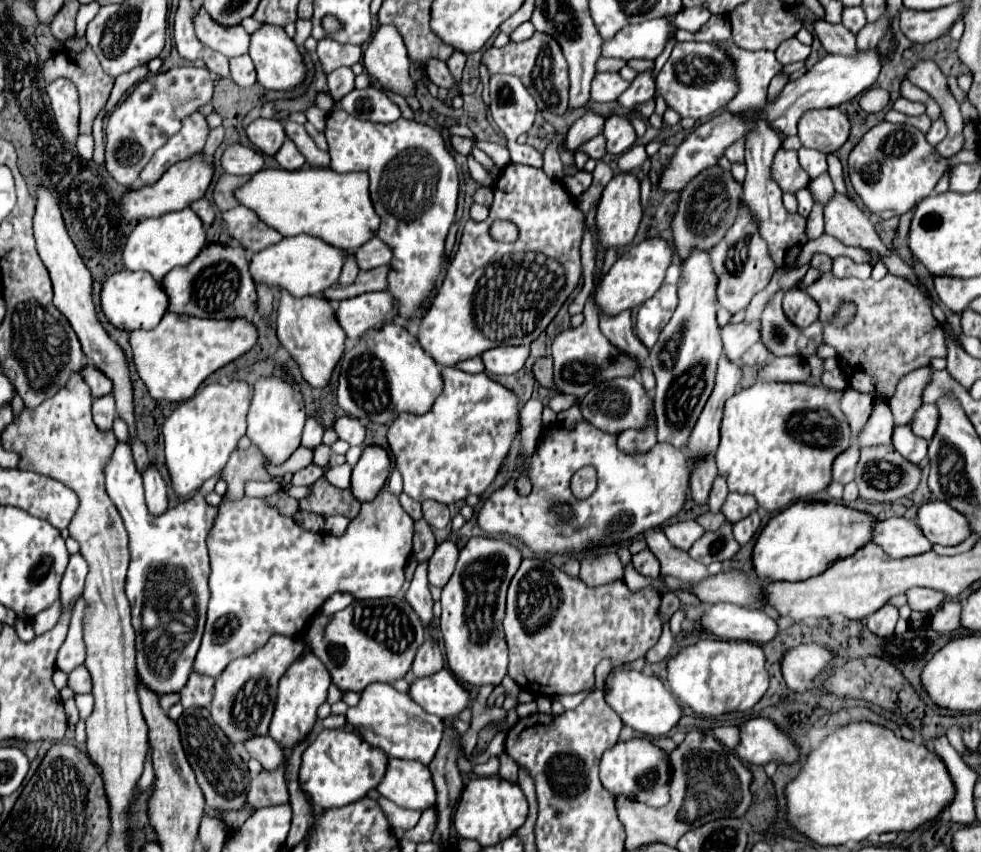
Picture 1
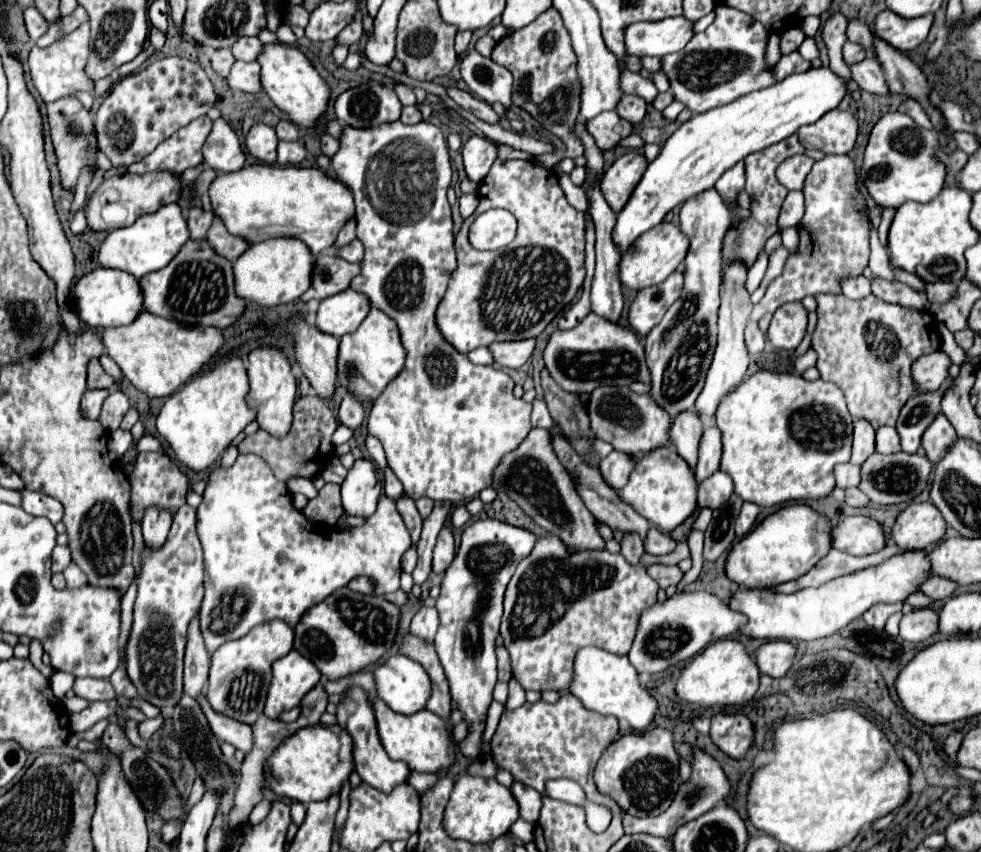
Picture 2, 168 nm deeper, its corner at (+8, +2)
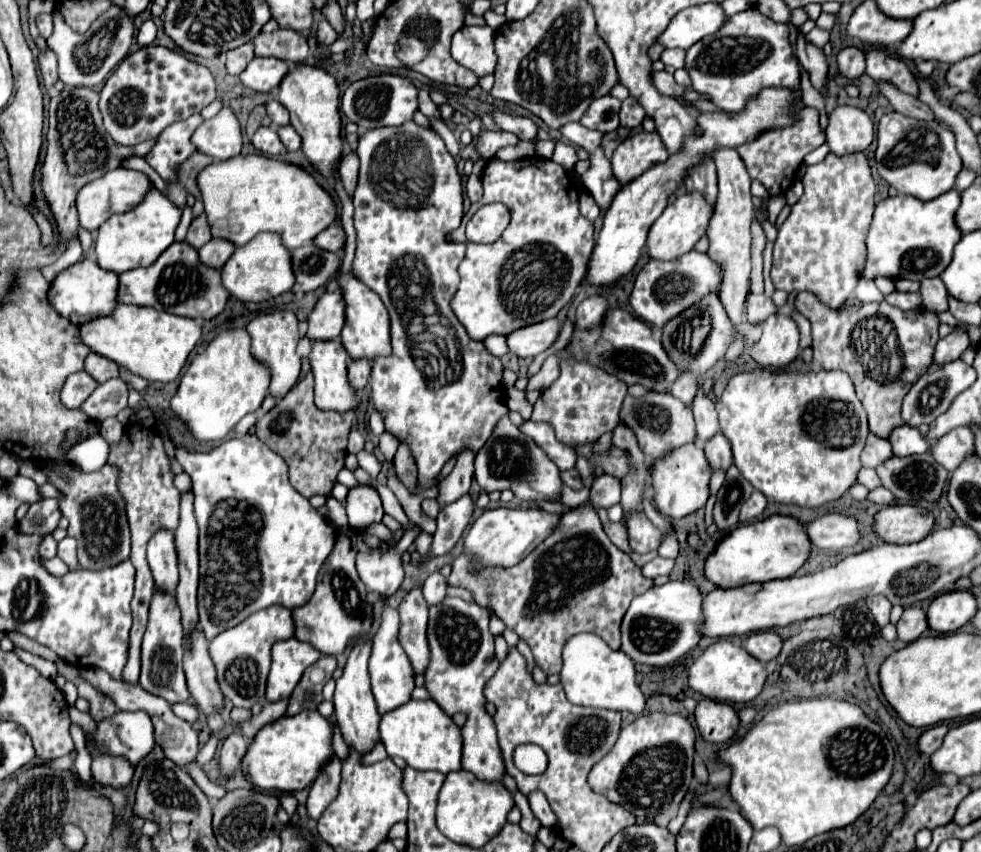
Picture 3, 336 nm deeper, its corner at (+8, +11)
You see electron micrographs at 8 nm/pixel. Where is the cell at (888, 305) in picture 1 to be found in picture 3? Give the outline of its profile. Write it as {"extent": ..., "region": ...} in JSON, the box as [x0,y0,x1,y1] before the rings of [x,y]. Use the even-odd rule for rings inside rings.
{"extent":[795,292,939,438],"region":[[[799,292],[795,306],[805,318],[809,318],[813,326],[811,370],[847,372],[855,384],[857,398],[867,412],[869,430],[877,436],[887,438],[887,432],[891,432],[895,424],[903,424],[899,408],[903,396],[907,394],[907,388],[911,388],[911,384],[915,384],[915,380],[919,380],[919,376],[931,366],[933,348],[939,340],[937,316],[925,308],[911,312],[893,308],[887,314],[887,320],[869,322],[863,314],[863,302],[849,300],[841,308],[827,308],[827,304],[823,304],[811,292]]]}

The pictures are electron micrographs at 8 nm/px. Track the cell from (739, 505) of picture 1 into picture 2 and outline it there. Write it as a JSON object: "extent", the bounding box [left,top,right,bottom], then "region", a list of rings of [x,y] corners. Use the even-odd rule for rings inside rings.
{"extent":[699,469,733,509],"region":[[[717,469],[711,477],[707,477],[707,481],[699,485],[699,507],[717,509],[719,505],[727,503],[727,497],[731,497],[731,493],[733,493],[731,477]]]}

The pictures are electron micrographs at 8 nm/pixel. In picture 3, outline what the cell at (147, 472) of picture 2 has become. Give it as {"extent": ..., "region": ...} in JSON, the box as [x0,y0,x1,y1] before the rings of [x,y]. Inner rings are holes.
{"extent":[109,424,181,684],"region":[[[127,424],[123,440],[117,446],[111,446],[109,452],[109,464],[115,464],[121,468],[121,484],[119,490],[123,492],[123,498],[127,502],[127,518],[131,528],[131,562],[137,568],[135,574],[135,594],[131,600],[131,612],[133,612],[133,626],[129,632],[129,658],[123,668],[123,680],[127,684],[137,684],[139,680],[139,654],[141,654],[141,638],[147,626],[147,604],[151,600],[151,592],[155,586],[153,574],[149,570],[147,558],[145,558],[145,546],[155,530],[159,526],[165,526],[169,530],[177,530],[179,526],[179,502],[181,494],[173,484],[173,470],[171,460],[163,448],[161,438],[153,428],[145,428],[141,424]]]}

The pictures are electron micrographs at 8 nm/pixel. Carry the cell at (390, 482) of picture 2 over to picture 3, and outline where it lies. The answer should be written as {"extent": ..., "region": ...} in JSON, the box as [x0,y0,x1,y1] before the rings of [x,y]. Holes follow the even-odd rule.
{"extent":[379,432,399,462],"region":[[[383,432],[383,434],[379,436],[379,450],[383,452],[383,456],[385,456],[385,460],[387,460],[387,462],[391,462],[391,460],[393,460],[393,456],[395,456],[397,448],[399,448],[399,442],[395,442],[395,440],[393,440],[393,436],[391,436],[389,432]]]}

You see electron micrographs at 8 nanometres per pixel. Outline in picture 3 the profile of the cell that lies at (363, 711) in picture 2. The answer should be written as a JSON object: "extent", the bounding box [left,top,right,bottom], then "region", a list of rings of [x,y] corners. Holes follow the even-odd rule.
{"extent":[333,638,381,754],"region":[[[367,638],[353,644],[347,666],[343,670],[343,676],[337,680],[337,688],[335,688],[335,696],[333,696],[335,718],[341,728],[343,740],[349,748],[353,748],[359,754],[369,754],[377,746],[377,742],[381,742],[381,736],[379,736],[379,718],[381,716],[379,716],[375,698],[371,694],[369,672],[367,672],[369,656],[371,656],[371,642],[367,642]]]}

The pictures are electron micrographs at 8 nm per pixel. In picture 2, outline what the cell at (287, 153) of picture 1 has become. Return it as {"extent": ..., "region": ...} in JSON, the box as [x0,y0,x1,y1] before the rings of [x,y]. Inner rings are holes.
{"extent":[277,141,307,167],"region":[[[279,141],[277,153],[279,153],[277,163],[283,165],[283,167],[285,167],[285,165],[299,165],[299,163],[305,159],[305,155],[307,155],[305,145],[303,145],[301,141],[291,141],[291,143]]]}

